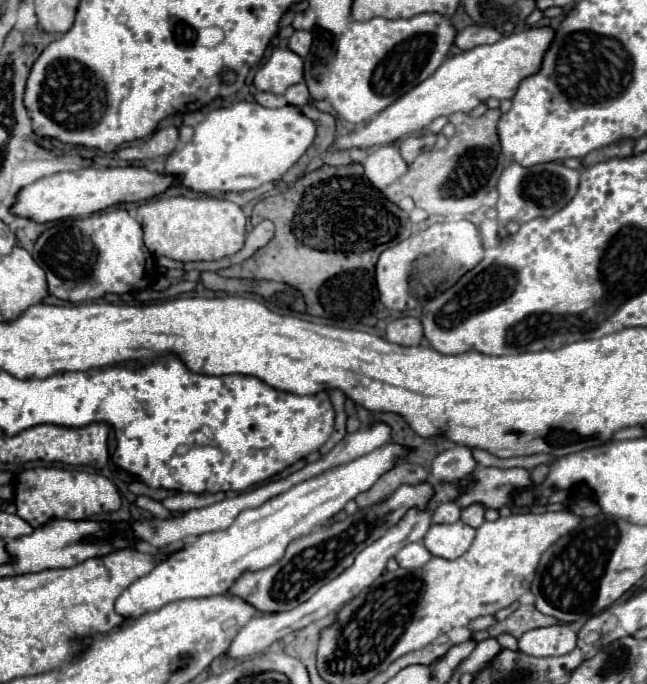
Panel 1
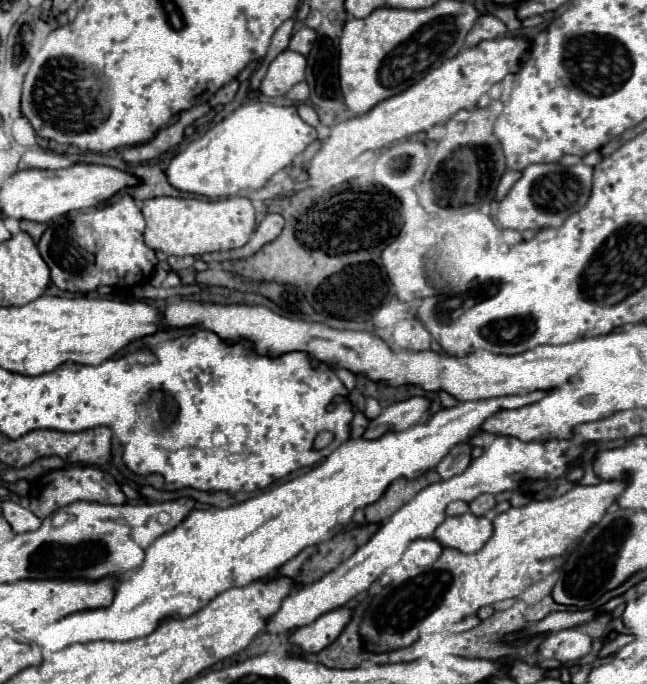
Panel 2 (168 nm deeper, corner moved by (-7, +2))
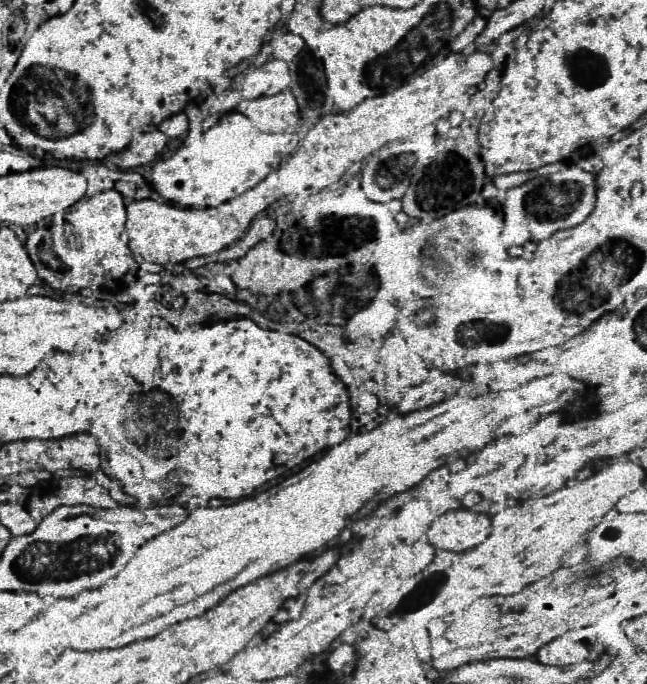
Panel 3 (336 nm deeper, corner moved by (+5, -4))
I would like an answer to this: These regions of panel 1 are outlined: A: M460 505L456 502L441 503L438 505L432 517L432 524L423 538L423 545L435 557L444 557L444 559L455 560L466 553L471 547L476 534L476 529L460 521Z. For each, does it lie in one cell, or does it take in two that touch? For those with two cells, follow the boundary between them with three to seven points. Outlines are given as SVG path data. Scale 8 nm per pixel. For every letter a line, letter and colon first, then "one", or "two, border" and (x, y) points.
A: two, border (459, 520), (449, 523), (432, 524)

